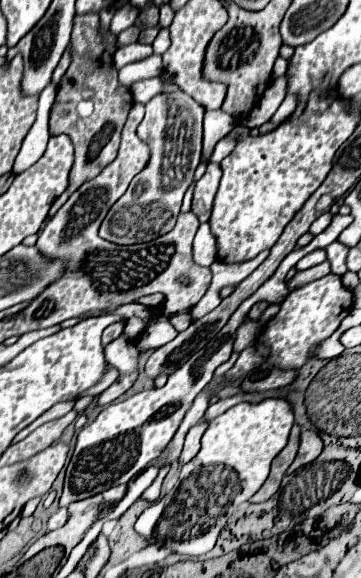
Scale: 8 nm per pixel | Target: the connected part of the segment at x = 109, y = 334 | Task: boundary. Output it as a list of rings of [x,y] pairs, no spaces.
[[[117,321],[117,323],[113,323],[113,325],[109,325],[102,334],[102,345],[103,348],[107,343],[113,341],[113,339],[117,338],[117,335],[123,331],[123,327],[125,327],[125,321]]]

